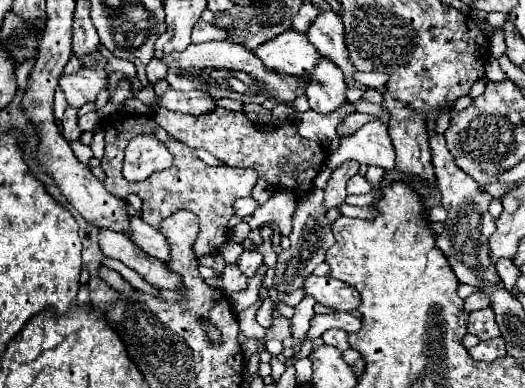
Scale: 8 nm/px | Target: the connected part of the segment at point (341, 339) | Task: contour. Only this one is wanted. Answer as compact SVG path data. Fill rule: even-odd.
M330 329L328 333L322 335L324 343L336 347L340 353L344 353L350 345L348 345L348 333L344 333L344 329Z

